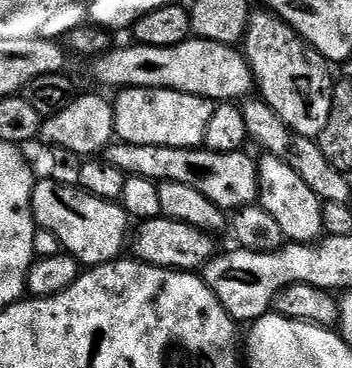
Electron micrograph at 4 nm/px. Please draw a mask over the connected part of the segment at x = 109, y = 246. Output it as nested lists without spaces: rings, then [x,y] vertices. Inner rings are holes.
[[[38,180],[30,199],[30,208],[34,211],[35,225],[52,233],[79,265],[108,264],[119,259],[127,247],[132,220],[122,209],[121,203],[101,200],[79,187],[69,188],[60,186],[60,182]]]

